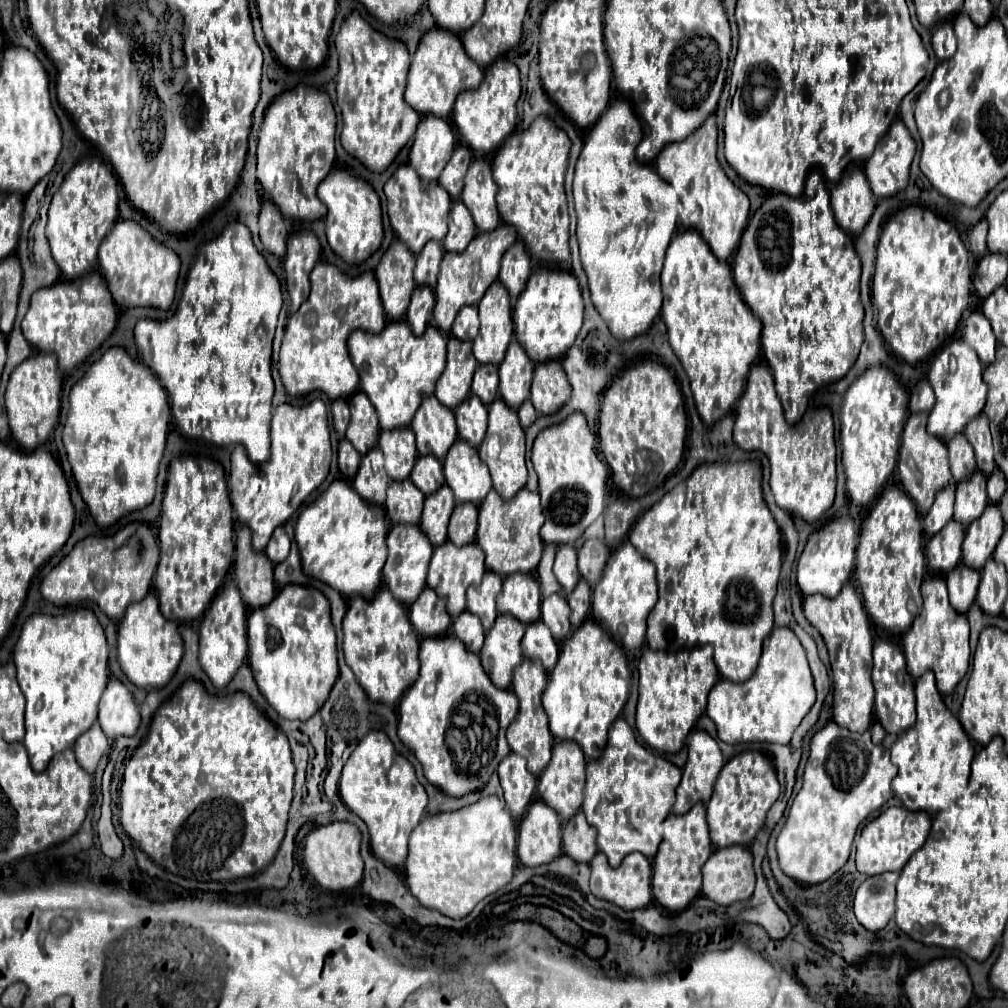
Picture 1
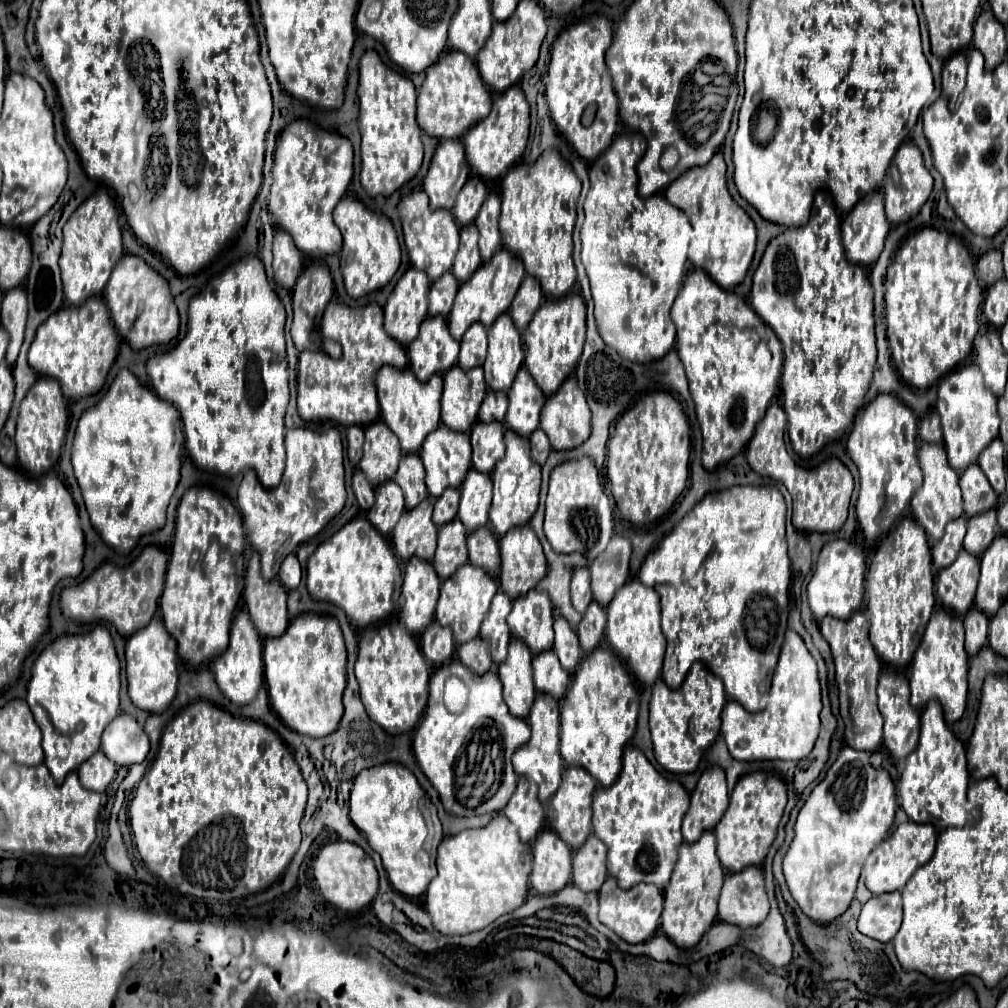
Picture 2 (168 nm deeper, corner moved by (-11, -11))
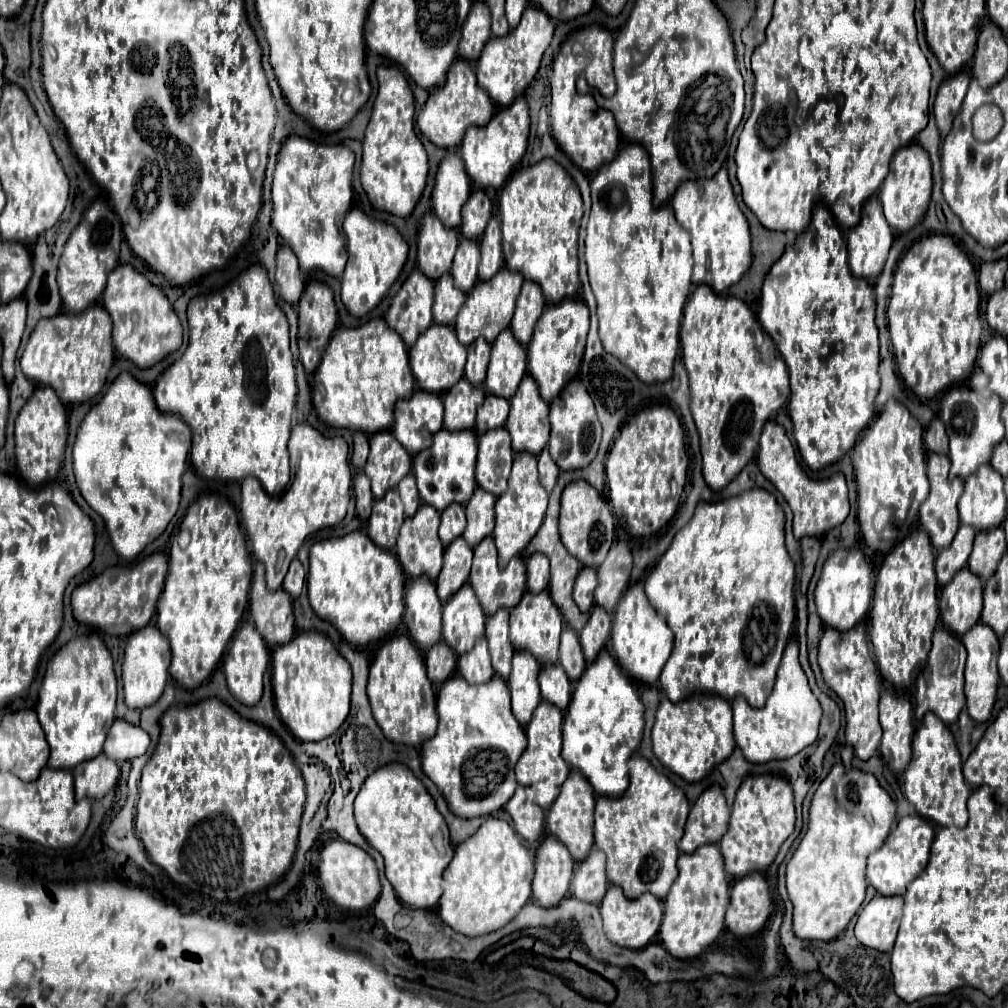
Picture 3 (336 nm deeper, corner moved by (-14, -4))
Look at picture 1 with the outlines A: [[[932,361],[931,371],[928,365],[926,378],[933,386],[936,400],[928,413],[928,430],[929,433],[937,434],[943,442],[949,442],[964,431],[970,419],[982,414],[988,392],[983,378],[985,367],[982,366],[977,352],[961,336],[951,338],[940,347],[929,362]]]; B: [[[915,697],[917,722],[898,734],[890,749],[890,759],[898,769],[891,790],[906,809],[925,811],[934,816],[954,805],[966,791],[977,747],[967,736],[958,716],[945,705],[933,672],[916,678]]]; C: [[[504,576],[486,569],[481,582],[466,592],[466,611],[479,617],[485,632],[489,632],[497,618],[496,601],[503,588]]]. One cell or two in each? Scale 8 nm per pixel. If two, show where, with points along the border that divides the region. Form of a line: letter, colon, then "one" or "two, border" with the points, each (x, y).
A: one
B: one
C: one

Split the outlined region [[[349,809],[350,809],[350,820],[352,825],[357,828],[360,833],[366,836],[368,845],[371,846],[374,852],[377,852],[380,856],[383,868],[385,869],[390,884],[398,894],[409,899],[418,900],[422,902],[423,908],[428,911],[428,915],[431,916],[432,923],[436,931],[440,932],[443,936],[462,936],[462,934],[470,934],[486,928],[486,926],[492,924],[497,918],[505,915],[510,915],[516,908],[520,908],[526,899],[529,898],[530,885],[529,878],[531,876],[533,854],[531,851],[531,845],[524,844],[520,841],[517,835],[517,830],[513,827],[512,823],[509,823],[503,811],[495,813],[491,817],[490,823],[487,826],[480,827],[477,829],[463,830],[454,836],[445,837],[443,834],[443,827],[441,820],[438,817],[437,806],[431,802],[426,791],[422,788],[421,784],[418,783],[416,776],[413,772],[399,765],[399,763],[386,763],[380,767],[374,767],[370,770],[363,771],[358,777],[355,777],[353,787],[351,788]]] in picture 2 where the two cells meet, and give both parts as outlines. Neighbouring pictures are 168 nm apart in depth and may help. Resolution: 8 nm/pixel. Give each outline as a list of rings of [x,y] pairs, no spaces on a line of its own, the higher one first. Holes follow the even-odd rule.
[[[386,763],[361,772],[351,789],[352,825],[366,836],[368,845],[382,858],[392,888],[401,896],[422,901],[430,881],[436,877],[437,849],[445,838],[437,806],[413,772],[399,763]]]
[[[503,811],[495,813],[487,826],[463,830],[454,836],[445,837],[437,849],[436,877],[430,881],[421,901],[423,908],[431,916],[436,931],[443,936],[462,936],[486,928],[497,918],[510,915],[529,898],[529,878],[532,870],[533,854],[531,845],[524,844],[517,830],[509,823]]]

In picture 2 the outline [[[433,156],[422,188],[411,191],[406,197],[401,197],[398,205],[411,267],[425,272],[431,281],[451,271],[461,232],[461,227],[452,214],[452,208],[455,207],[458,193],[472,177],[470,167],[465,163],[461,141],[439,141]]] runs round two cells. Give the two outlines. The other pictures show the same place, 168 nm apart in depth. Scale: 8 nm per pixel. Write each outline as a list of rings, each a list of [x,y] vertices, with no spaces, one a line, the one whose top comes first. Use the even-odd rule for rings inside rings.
[[[442,140],[433,155],[428,174],[424,178],[422,189],[429,198],[430,207],[433,209],[443,209],[452,211],[455,207],[456,197],[472,177],[468,163],[465,163],[464,148],[459,140]]]
[[[422,188],[411,191],[406,197],[401,197],[398,208],[411,267],[425,272],[431,281],[451,271],[461,232],[461,227],[456,223],[452,211],[431,208],[429,198]]]

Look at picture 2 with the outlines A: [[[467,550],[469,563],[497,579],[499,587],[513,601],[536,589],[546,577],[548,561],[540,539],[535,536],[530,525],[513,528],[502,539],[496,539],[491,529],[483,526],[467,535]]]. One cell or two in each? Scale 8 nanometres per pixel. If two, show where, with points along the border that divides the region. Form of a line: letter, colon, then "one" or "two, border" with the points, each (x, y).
A: two, border (499, 539), (501, 568), (498, 579)

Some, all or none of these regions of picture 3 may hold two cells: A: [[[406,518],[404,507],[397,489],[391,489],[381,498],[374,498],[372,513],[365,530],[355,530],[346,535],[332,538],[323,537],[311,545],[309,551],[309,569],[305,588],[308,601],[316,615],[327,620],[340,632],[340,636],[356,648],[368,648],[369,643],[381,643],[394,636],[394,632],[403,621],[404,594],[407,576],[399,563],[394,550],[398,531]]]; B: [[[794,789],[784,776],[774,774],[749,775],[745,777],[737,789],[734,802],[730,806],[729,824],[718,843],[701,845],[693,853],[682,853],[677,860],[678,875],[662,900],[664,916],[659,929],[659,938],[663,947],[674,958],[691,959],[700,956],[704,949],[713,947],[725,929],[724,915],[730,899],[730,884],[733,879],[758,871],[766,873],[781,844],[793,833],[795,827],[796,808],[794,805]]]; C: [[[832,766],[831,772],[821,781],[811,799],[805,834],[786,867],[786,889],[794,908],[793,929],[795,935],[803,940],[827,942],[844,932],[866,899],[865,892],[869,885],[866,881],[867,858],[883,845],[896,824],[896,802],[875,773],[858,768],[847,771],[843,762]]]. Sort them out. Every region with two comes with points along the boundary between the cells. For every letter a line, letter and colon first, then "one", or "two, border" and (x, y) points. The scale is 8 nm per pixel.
A: two, border (365, 530), (378, 545), (392, 551)
B: two, border (716, 843), (723, 859), (724, 870), (732, 879)
C: one

